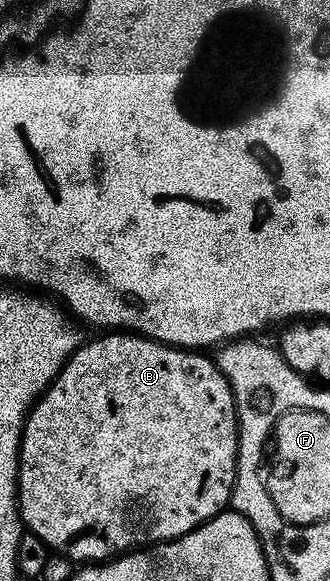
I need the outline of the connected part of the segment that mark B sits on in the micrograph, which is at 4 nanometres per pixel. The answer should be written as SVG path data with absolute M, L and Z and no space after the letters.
M103 332L92 342L84 341L71 353L62 372L52 380L47 391L36 398L23 422L23 435L19 441L19 520L30 533L45 543L48 551L64 554L76 564L98 564L136 548L169 542L202 522L228 509L231 489L235 483L239 421L235 419L235 401L229 380L215 366L206 353L195 348L166 346L152 338L130 332Z

